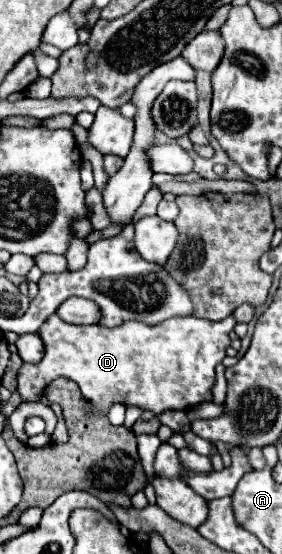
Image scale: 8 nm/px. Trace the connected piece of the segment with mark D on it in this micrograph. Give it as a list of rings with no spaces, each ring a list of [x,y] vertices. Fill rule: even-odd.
[[[52,314],[40,326],[38,336],[44,342],[44,360],[37,364],[23,363],[18,370],[18,394],[22,402],[36,402],[42,398],[44,388],[56,380],[58,376],[66,376],[80,386],[84,400],[90,404],[90,414],[106,416],[114,404],[136,406],[142,410],[150,410],[156,416],[168,410],[186,410],[202,402],[212,402],[212,386],[216,382],[214,368],[226,358],[226,348],[230,346],[230,332],[234,330],[236,320],[228,316],[220,322],[202,320],[194,316],[184,318],[168,318],[162,324],[148,326],[144,322],[124,322],[114,328],[104,328],[100,324],[94,326],[76,326],[66,324],[60,316]]]

